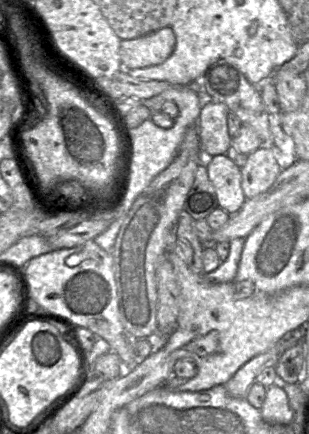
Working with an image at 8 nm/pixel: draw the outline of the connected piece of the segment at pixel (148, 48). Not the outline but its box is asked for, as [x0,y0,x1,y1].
[119,26,176,69]

